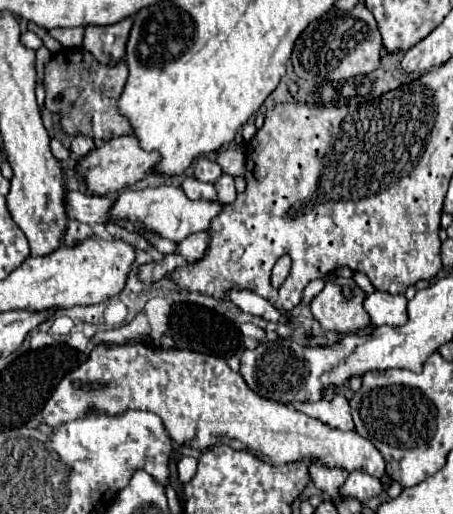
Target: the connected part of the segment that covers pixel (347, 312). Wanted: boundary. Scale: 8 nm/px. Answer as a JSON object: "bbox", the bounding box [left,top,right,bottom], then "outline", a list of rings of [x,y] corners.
{"bbox":[310,276,370,334],"outline":[[[332,276],[326,280],[324,290],[312,298],[310,310],[324,330],[334,330],[338,334],[352,334],[370,326],[370,316],[362,306],[364,298],[366,298],[366,292],[352,278]]]}

